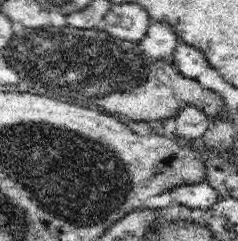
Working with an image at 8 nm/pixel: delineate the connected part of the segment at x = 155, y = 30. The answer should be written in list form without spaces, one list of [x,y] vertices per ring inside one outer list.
[[[157,22],[151,24],[145,38],[138,41],[145,52],[145,56],[155,60],[169,60],[172,62],[173,58],[159,58],[159,56],[169,56],[171,52],[175,52],[177,44],[179,44],[179,36],[173,34],[173,28],[165,22]]]

